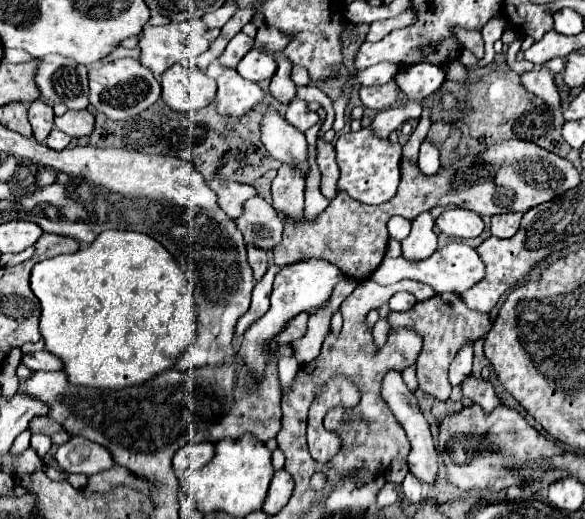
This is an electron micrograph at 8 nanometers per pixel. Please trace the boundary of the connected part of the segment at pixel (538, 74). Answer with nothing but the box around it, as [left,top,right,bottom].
[522,69,560,109]

